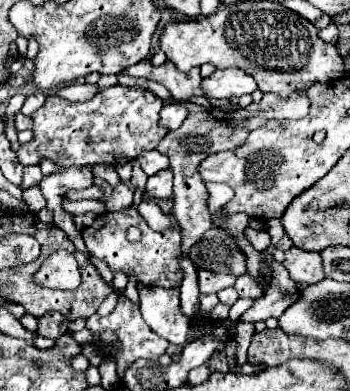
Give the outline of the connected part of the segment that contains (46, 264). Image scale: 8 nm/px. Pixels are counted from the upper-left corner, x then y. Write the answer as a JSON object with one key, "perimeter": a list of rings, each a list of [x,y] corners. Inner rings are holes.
{"perimeter":[[[64,249],[48,255],[34,273],[34,283],[46,289],[76,289],[80,285],[80,271],[74,255]]]}

